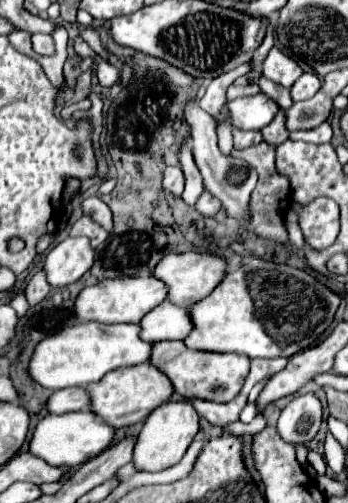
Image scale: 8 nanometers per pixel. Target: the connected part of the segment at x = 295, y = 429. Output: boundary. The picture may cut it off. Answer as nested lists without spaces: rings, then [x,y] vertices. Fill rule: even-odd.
[[[308,392],[292,398],[278,418],[278,432],[290,444],[310,442],[322,422],[322,404],[316,394]]]

